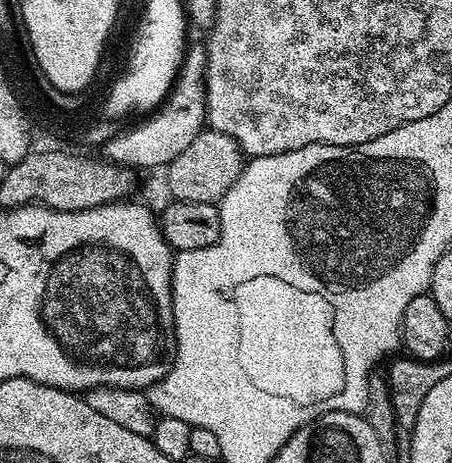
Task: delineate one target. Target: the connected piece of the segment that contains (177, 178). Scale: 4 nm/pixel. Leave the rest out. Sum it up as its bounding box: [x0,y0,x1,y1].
[164,130,244,204]

